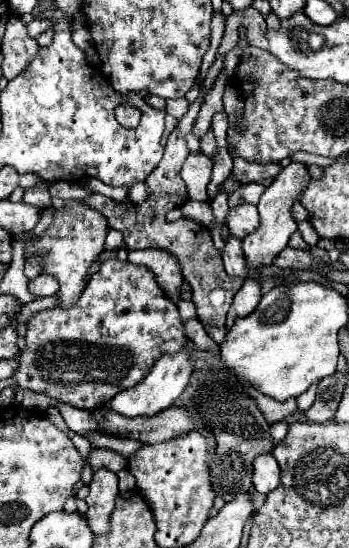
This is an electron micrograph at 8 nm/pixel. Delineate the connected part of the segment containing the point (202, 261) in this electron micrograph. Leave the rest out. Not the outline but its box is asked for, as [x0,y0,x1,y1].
[81,128,243,326]

